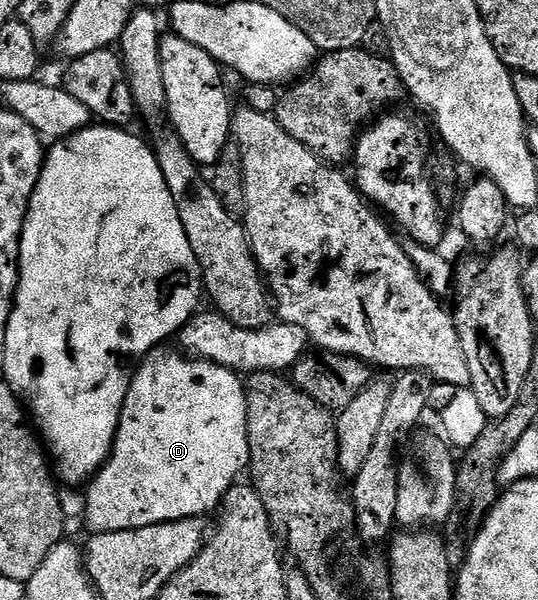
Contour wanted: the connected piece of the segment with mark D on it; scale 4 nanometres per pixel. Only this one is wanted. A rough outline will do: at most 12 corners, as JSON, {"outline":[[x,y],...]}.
{"outline":[[197,360],[132,373],[94,533],[204,517],[238,477]]}

